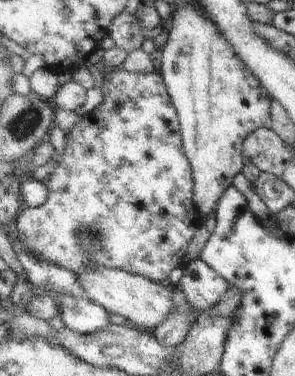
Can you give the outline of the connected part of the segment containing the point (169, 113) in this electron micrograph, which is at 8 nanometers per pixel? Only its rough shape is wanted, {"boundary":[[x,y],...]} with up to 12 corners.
{"boundary":[[105,70],[31,258],[166,283],[199,229],[161,71]]}

